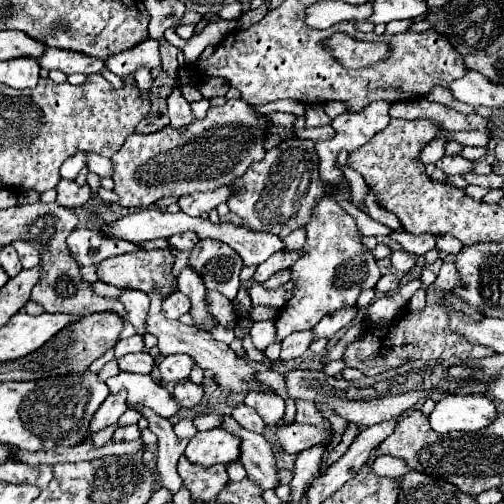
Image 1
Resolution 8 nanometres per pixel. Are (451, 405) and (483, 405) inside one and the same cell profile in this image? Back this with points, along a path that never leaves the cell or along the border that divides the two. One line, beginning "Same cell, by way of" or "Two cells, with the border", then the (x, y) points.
Same cell, by way of (467, 404)

